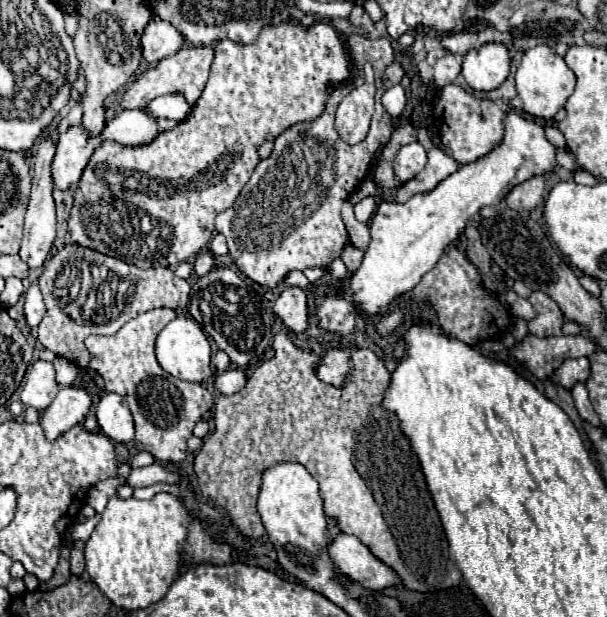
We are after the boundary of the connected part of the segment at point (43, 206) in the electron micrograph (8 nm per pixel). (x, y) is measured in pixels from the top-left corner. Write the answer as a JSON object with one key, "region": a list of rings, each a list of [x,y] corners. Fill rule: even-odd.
{"region":[[[57,121],[45,129],[45,133],[41,135],[43,141],[39,141],[39,151],[35,157],[35,165],[33,165],[33,185],[31,185],[31,197],[29,197],[29,205],[27,205],[27,213],[25,213],[25,231],[23,231],[23,241],[21,241],[21,249],[19,249],[19,257],[29,265],[29,267],[41,267],[53,247],[55,241],[55,203],[53,203],[53,179],[51,179],[51,161],[55,155],[55,145],[51,143],[51,133],[55,129]]]}

